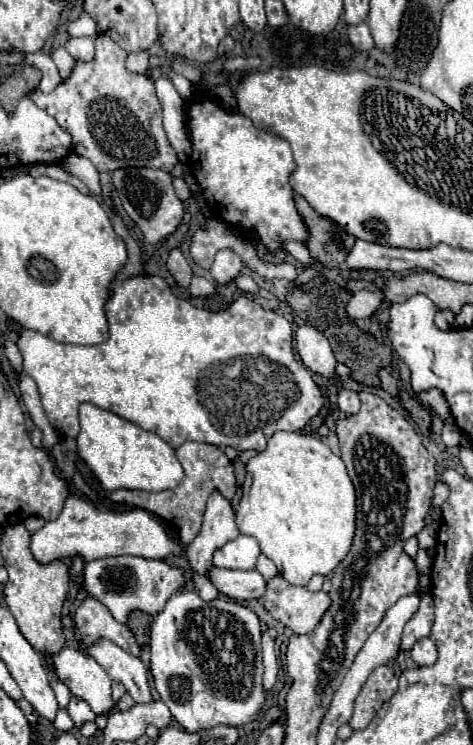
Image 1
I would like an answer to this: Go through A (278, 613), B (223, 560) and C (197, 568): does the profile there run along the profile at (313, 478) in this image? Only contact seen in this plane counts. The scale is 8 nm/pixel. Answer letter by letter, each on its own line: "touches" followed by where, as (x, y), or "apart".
A: touches (291, 583)
B: touches (253, 537)
C: touches (236, 522)

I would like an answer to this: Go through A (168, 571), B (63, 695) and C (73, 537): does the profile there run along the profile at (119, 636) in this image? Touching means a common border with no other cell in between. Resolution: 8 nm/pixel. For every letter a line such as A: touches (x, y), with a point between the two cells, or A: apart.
A: touches (105, 606)
B: apart
C: apart

